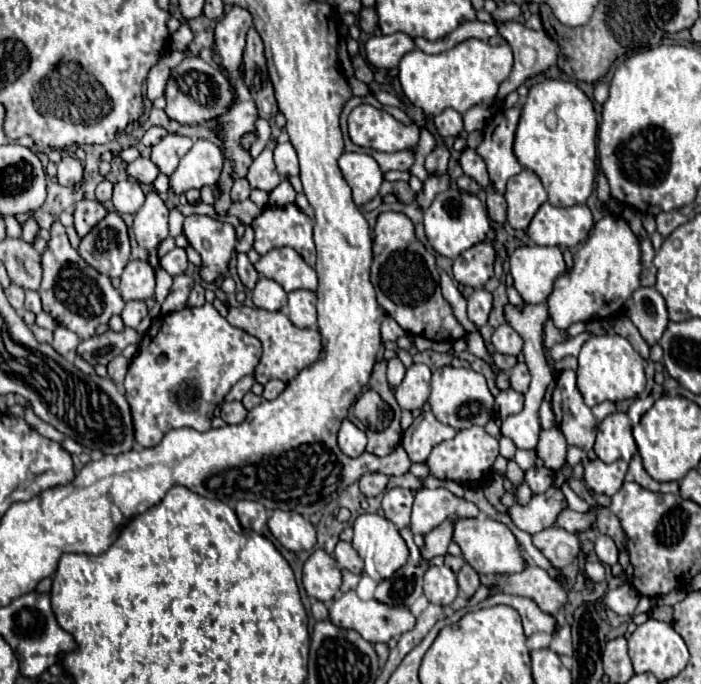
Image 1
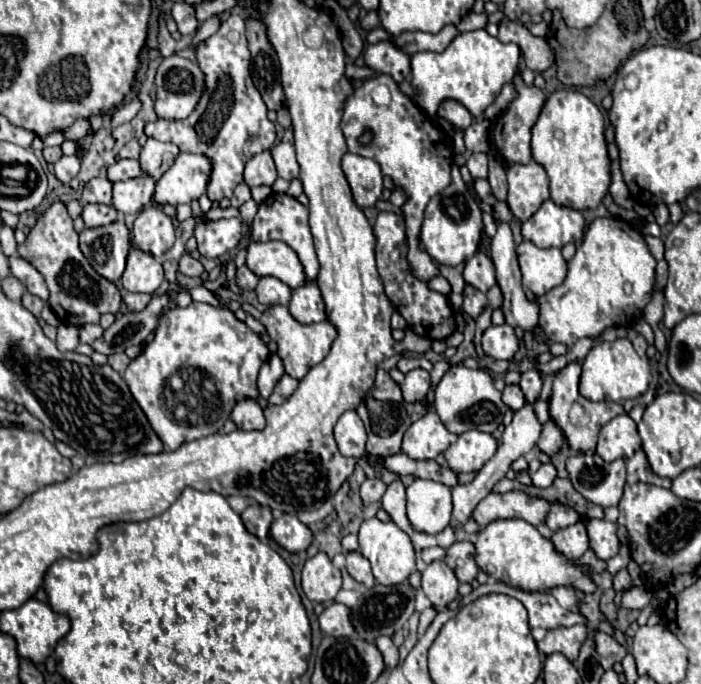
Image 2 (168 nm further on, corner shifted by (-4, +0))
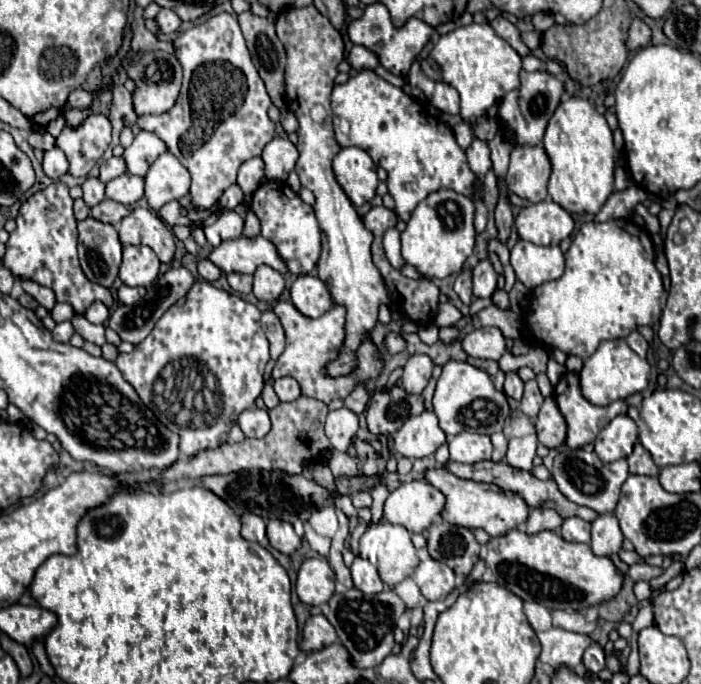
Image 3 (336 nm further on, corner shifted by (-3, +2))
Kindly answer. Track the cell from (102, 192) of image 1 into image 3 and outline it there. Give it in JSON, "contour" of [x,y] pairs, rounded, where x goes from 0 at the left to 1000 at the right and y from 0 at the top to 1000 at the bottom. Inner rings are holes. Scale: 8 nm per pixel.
{"contour":[[[124,260],[118,269],[118,292],[127,304],[150,292],[150,269],[141,260]]]}

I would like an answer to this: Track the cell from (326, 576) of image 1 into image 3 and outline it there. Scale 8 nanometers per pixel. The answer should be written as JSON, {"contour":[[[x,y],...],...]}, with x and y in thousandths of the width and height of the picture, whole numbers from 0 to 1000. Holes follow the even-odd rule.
{"contour":[[[438,816],[421,851],[421,865],[427,877],[438,886],[458,886],[464,883],[478,865],[478,839],[464,816]]]}

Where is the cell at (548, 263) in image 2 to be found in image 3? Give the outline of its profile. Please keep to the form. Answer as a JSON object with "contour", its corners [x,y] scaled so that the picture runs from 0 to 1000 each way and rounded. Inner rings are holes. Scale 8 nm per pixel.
{"contour":[[[740,351],[729,363],[729,389],[738,409],[760,424],[783,409],[795,409],[803,401],[806,380],[797,360],[766,360]]]}

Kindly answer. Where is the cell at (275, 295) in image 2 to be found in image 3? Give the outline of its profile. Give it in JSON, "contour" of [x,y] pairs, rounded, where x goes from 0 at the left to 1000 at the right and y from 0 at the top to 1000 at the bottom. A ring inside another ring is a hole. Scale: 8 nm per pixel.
{"contour":[[[369,389],[361,401],[361,430],[367,439],[378,439],[378,442],[389,442],[398,436],[398,430],[407,421],[407,409],[404,404],[389,395],[387,389]]]}

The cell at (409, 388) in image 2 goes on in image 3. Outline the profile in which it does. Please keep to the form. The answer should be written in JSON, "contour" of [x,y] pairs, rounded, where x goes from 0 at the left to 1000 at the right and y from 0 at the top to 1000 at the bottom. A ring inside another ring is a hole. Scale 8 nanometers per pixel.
{"contour":[[[606,518],[586,520],[575,535],[575,550],[572,550],[575,567],[583,576],[601,576],[615,553],[615,541],[618,541],[618,529],[612,520]]]}

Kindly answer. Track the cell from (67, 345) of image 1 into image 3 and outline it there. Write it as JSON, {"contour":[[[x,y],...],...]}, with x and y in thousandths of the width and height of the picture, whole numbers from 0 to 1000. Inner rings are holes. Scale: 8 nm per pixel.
{"contour":[[[87,471],[87,474],[81,474],[78,480],[76,480],[76,494],[81,497],[81,500],[98,500],[98,494],[104,491],[104,474],[101,471]]]}

